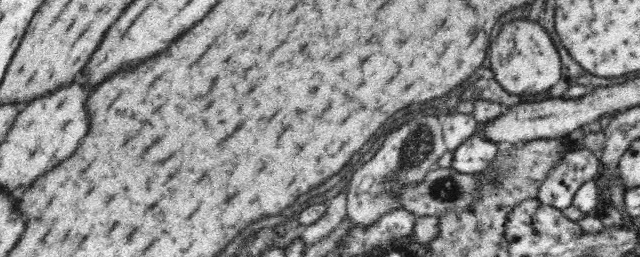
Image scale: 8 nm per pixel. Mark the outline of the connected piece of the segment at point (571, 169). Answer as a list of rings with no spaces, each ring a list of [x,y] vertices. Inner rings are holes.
[[[570,148],[540,186],[537,198],[559,210],[572,206],[574,194],[583,183],[599,175],[601,164],[590,149]]]

